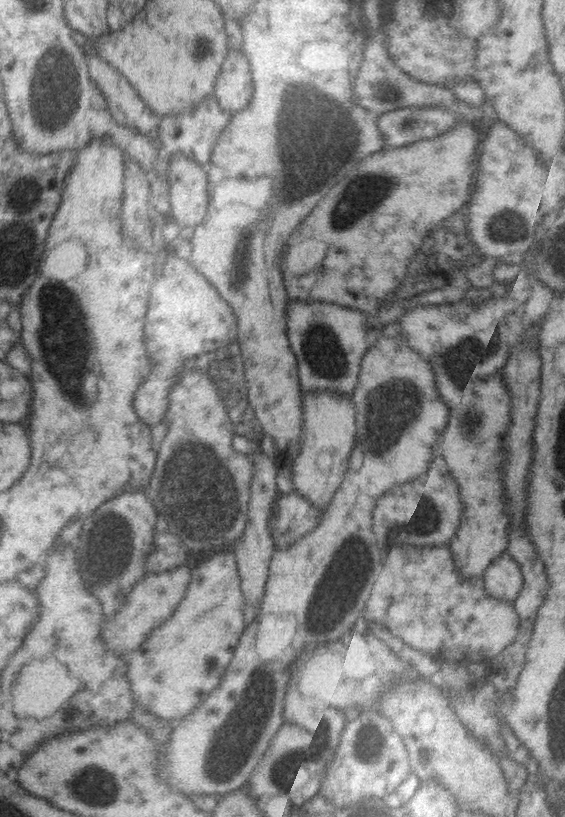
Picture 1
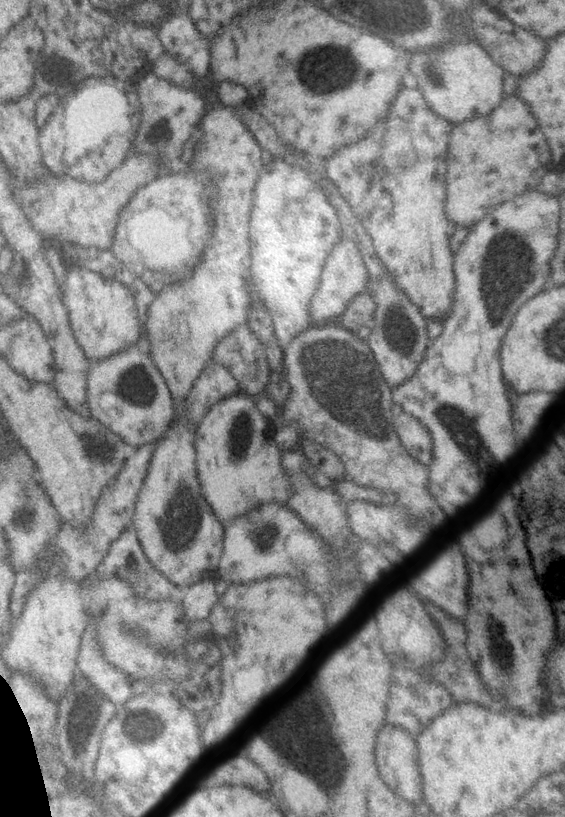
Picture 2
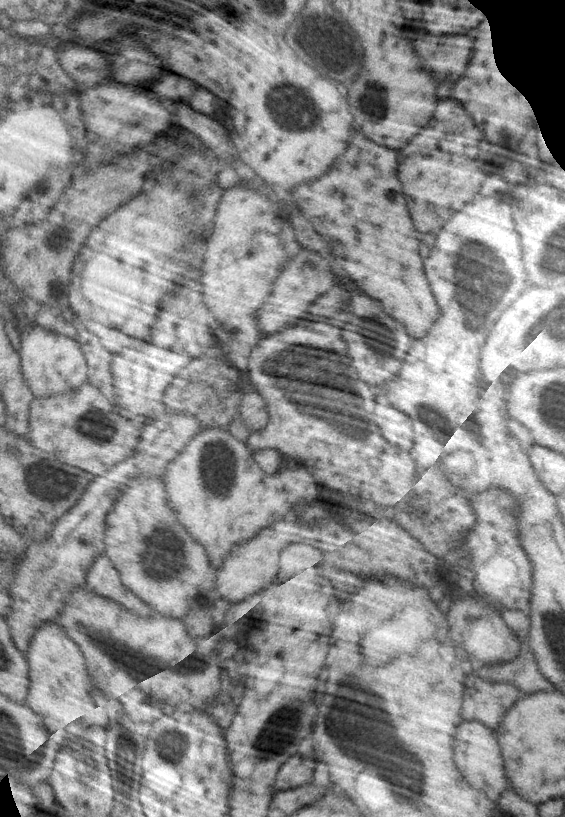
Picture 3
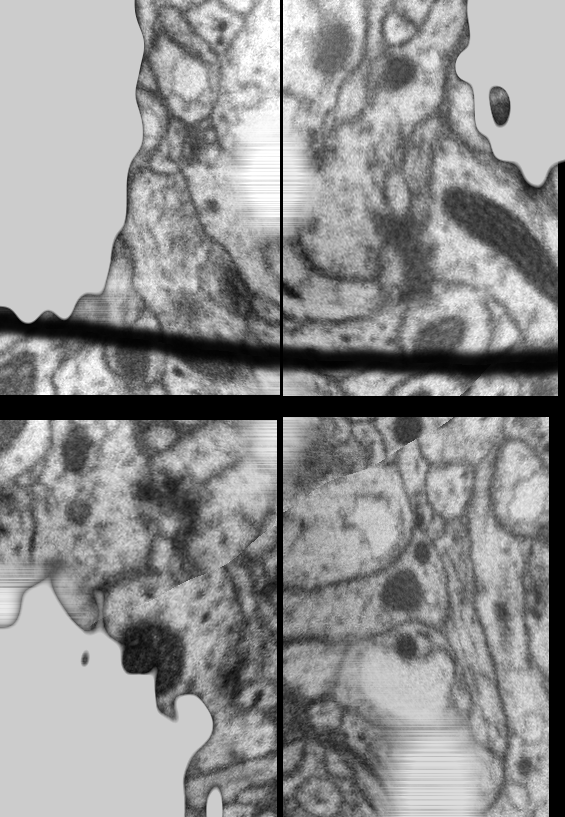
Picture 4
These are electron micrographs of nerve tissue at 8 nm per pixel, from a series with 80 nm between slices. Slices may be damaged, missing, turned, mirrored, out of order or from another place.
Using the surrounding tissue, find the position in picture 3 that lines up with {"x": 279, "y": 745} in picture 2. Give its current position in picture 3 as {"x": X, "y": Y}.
{"x": 354, "y": 757}

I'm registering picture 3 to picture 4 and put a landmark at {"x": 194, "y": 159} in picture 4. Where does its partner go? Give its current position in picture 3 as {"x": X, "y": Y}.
{"x": 440, "y": 572}

